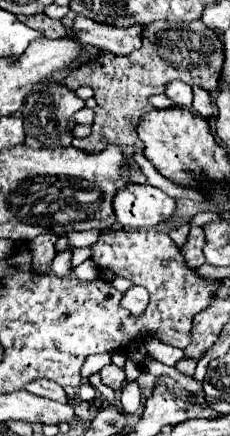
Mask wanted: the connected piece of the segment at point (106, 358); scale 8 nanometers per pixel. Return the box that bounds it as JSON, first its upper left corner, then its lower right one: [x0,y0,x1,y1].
[80,352,110,378]

